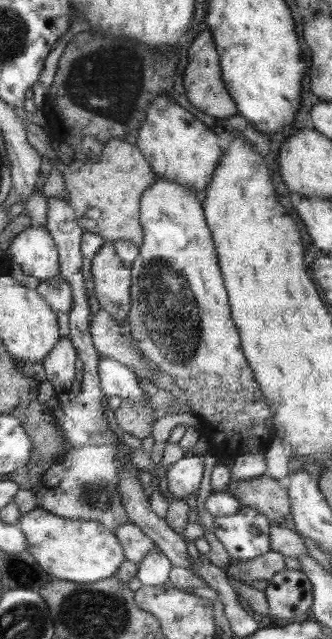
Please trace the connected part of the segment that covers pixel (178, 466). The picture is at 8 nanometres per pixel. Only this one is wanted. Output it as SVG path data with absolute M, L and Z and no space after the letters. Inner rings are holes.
M186 455L167 471L169 492L176 499L187 499L188 495L198 495L198 485L202 475L202 460L195 455Z

